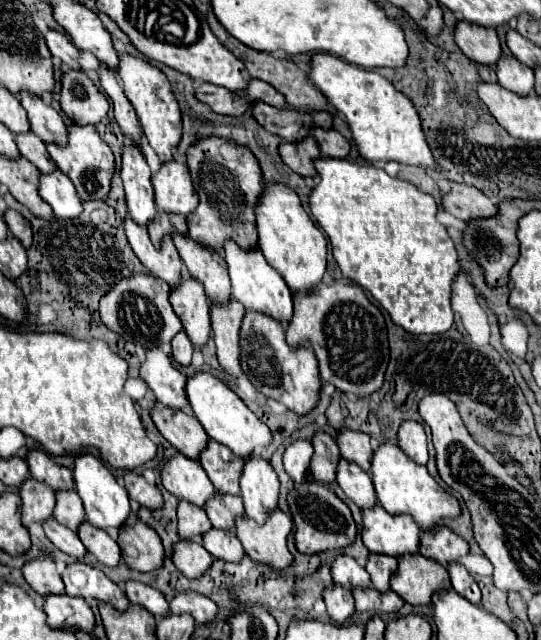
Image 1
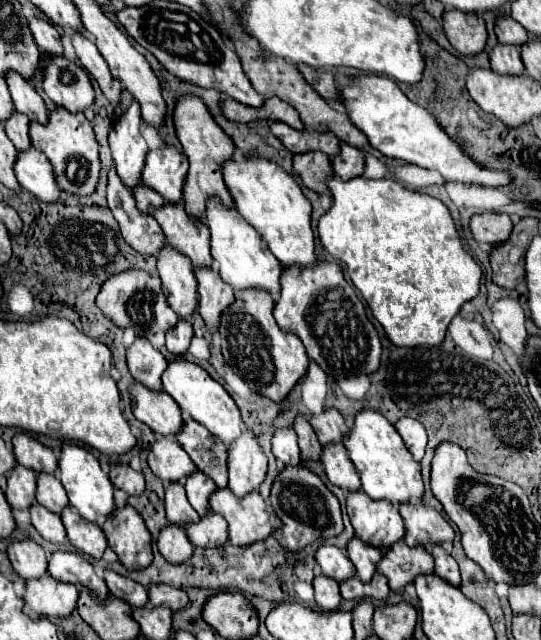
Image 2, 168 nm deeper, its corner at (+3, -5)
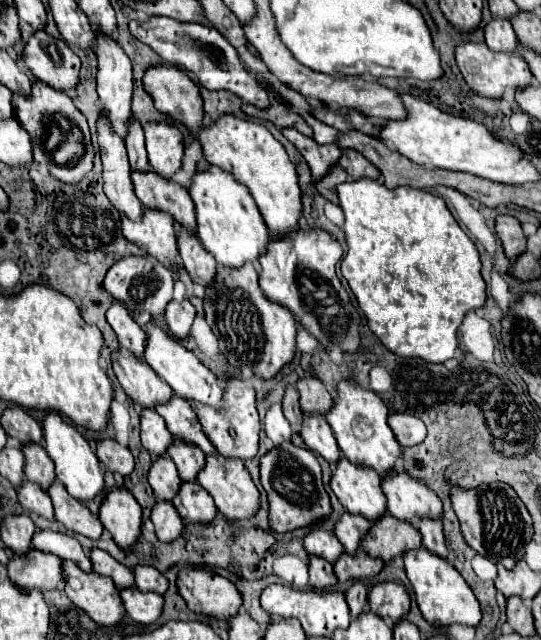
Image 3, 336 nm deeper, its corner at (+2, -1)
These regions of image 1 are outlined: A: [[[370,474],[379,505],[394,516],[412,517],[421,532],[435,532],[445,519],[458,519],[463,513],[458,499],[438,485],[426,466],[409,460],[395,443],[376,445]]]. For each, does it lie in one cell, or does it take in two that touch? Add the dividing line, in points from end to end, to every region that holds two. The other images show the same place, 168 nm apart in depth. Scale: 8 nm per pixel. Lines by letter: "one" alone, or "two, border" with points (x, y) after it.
A: one

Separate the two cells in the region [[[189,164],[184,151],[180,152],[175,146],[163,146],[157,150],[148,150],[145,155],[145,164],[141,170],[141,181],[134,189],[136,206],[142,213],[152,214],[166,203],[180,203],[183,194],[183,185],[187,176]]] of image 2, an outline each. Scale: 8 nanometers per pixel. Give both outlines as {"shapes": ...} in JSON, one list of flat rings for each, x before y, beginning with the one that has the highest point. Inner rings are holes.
{"shapes":[[[175,146,149,149,141,170,141,180,147,187,161,194,165,203,177,204,182,198,188,168,186,154,177,150]],[[142,180,131,192,134,193,137,209,142,213,152,214,166,204,161,194,147,187]]]}

